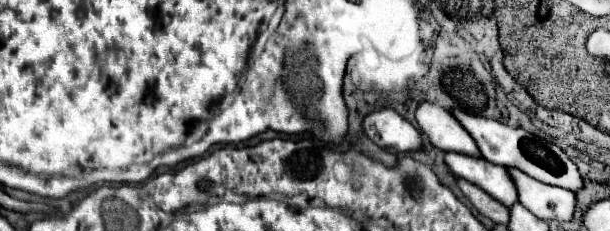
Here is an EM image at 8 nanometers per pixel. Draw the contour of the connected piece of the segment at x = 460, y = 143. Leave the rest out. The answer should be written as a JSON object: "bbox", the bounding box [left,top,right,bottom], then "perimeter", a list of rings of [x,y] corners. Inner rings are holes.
{"bbox":[415,103,481,157],"perimeter":[[[421,103],[415,111],[415,117],[421,131],[437,149],[481,157],[473,137],[449,111],[431,103]]]}

